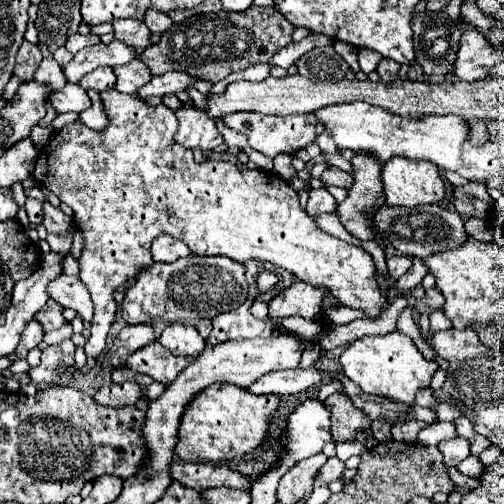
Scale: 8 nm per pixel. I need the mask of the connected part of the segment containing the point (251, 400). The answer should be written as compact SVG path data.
M212 384L208 390L192 398L184 408L178 426L178 442L174 454L184 462L230 462L250 454L268 432L268 420L278 408L278 396L252 394L232 384Z

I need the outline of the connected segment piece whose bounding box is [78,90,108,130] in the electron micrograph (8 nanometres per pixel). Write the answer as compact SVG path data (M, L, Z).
M90 90L88 96L90 96L92 106L90 106L90 110L84 110L84 112L78 116L78 120L82 120L88 128L100 130L100 128L104 128L104 126L108 124L108 116L104 114L104 106L102 106L102 102L100 102L100 94L94 92L94 90Z

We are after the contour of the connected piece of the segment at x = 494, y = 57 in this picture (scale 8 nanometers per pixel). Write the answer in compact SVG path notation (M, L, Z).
M464 30L452 76L456 76L458 80L476 82L480 78L486 78L490 68L498 60L500 60L498 52L490 46L490 42L480 32Z

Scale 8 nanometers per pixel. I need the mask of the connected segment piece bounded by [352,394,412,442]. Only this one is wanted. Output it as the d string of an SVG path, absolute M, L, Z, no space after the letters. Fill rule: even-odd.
M356 394L352 396L356 408L360 408L370 418L372 436L378 442L390 440L390 430L398 422L408 422L412 406L400 406L400 402L388 402L388 398Z

